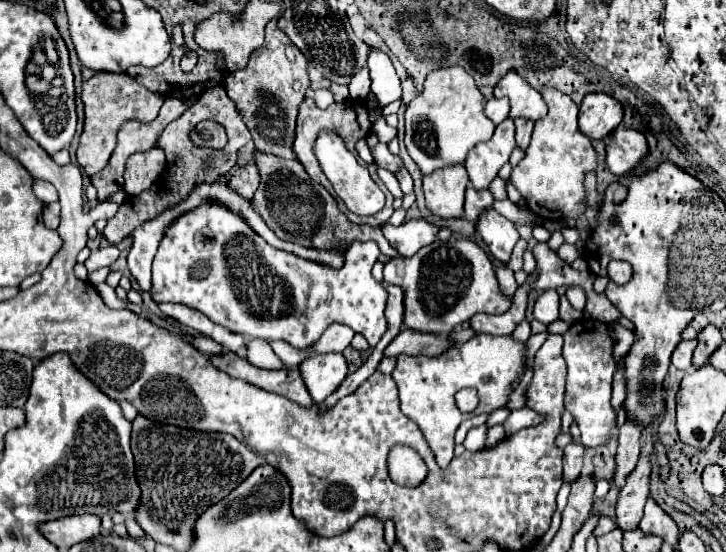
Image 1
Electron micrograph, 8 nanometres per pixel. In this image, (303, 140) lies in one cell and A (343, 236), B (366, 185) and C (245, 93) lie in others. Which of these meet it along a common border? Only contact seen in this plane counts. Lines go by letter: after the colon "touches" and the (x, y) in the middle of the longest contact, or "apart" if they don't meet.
A: touches (312, 178)
B: touches (318, 158)
C: touches (295, 129)

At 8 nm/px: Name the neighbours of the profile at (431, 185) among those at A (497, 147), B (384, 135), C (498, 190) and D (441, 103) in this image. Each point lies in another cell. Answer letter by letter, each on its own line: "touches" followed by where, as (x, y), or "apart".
A: touches (467, 173)
B: apart
C: apart
D: touches (442, 168)

